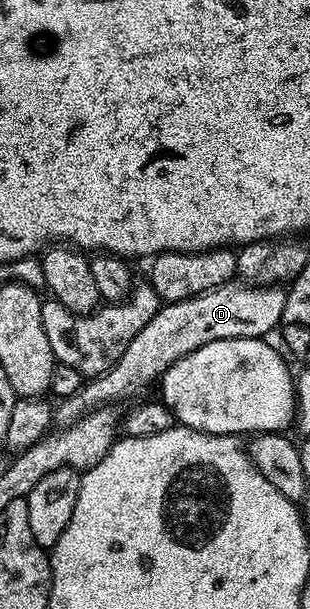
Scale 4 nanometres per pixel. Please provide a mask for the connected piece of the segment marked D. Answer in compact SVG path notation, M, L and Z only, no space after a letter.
M234 279L191 299L162 304L151 323L147 323L147 327L143 327L143 331L131 339L127 351L108 371L82 384L78 393L64 398L56 406L56 424L61 424L61 427L76 425L94 410L113 403L109 401L121 401L147 388L167 371L167 367L171 367L171 363L207 343L240 337L264 338L269 335L265 333L272 329L274 332L281 324L283 307L286 306L285 294L286 290L277 283L246 283Z

